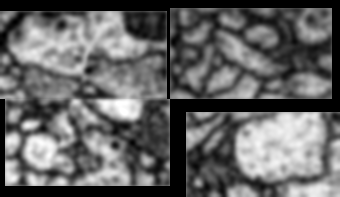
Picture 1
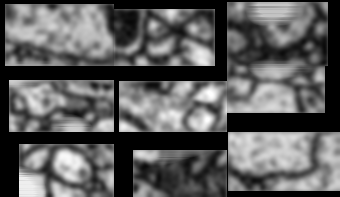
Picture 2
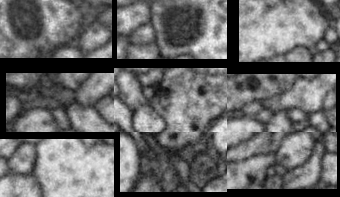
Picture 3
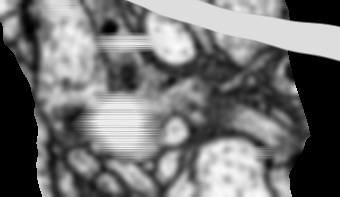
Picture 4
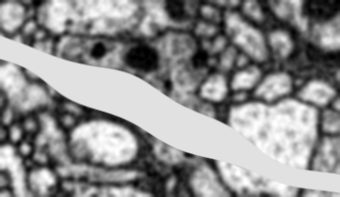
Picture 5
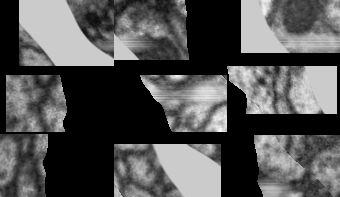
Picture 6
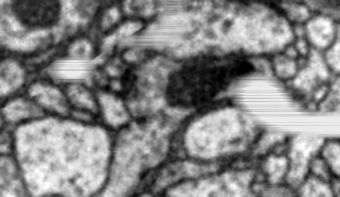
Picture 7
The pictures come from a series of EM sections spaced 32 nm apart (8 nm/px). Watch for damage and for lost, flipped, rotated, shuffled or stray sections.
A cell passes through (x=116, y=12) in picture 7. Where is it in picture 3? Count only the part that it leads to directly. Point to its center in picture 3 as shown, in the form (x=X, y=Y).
(x=95, y=35)

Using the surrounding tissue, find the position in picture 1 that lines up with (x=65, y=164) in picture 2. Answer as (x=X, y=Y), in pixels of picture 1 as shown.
(x=37, y=150)

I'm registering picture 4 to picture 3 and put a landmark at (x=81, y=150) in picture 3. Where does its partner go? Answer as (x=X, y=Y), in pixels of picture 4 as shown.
(x=207, y=194)

